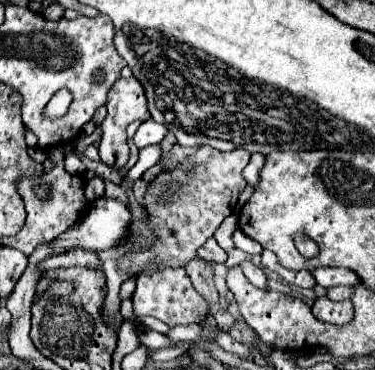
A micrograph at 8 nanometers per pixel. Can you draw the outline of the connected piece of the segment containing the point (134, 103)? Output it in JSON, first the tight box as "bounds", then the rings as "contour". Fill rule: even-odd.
{"bounds":[99,77,151,169],"contour":[[[135,77],[117,79],[109,91],[109,97],[107,97],[107,117],[101,123],[101,129],[103,129],[103,137],[99,143],[101,163],[105,163],[111,169],[123,169],[125,167],[125,163],[127,163],[127,133],[125,133],[125,129],[135,119],[139,119],[139,121],[151,119],[151,115],[147,111],[147,99],[145,99],[143,87]]]}

